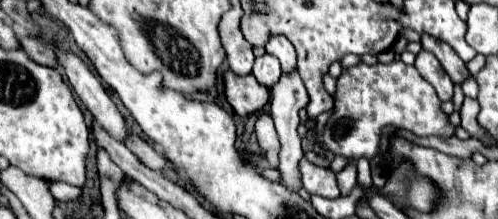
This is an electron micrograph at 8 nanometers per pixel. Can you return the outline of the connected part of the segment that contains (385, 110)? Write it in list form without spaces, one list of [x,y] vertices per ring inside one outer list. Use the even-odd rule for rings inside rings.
[[[393,59],[387,65],[359,63],[343,69],[333,99],[333,115],[327,121],[323,145],[335,155],[373,159],[381,151],[381,133],[387,125],[411,131],[417,137],[435,135],[447,139],[455,135],[455,127],[449,123],[449,115],[441,109],[443,101],[439,101],[433,85],[425,81],[415,65],[407,65],[401,59]]]

